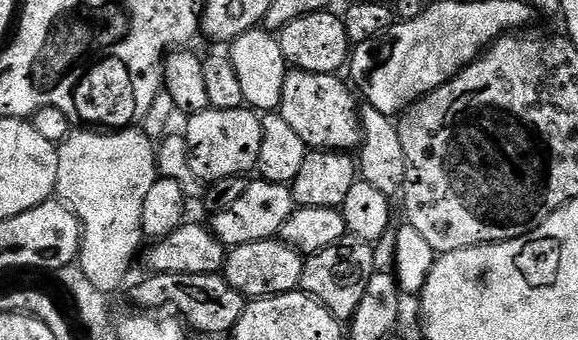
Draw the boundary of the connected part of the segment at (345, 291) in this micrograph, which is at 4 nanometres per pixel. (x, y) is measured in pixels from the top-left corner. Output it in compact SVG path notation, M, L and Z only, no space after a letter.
M346 236L341 242L330 244L330 248L305 257L300 290L318 300L341 324L348 324L358 312L358 304L362 304L362 295L370 285L370 276L375 273L373 243Z

